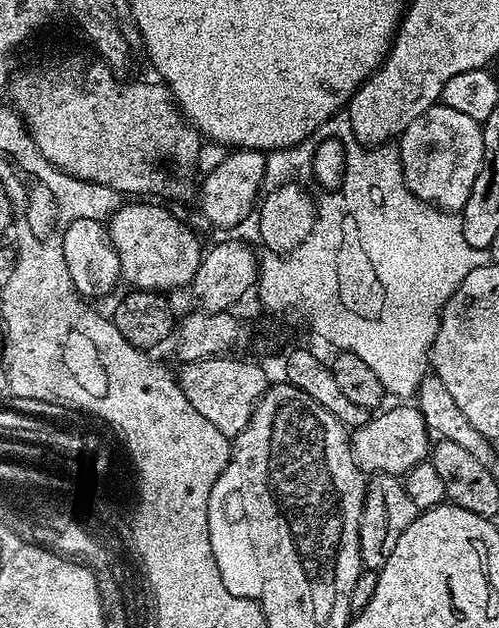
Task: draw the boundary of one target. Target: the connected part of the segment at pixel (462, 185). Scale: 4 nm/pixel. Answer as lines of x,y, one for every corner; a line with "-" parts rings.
436,105
411,122
409,129
398,136
397,146
407,188
426,203
434,203
452,213
462,212
469,193
473,193
473,181
477,181
483,167
480,120
465,117
457,109

